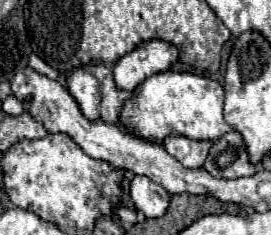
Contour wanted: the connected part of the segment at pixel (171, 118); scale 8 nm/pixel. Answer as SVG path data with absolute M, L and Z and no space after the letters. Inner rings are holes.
M163 72L147 78L145 84L135 90L135 96L125 102L121 122L125 130L155 142L171 134L213 142L231 132L231 126L223 118L223 86L209 76L193 72Z

